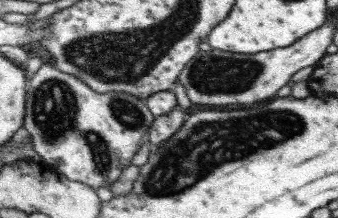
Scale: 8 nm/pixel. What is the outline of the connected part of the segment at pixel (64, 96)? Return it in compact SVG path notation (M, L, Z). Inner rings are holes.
M52 62L43 63L29 81L25 102L24 127L31 135L31 145L44 163L50 164L71 181L79 181L94 190L111 187L125 167L131 165L135 153L145 141L154 121L154 115L145 100L137 99L129 93L97 93L77 80L77 77L53 69Z

